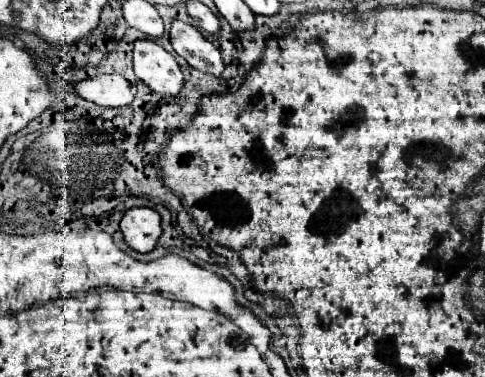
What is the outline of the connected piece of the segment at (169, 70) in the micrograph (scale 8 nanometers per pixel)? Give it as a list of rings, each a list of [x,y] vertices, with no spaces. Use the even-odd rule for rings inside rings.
[[[149,39],[135,41],[133,67],[135,67],[135,75],[157,93],[175,97],[185,85],[183,73],[175,57],[155,41]]]

